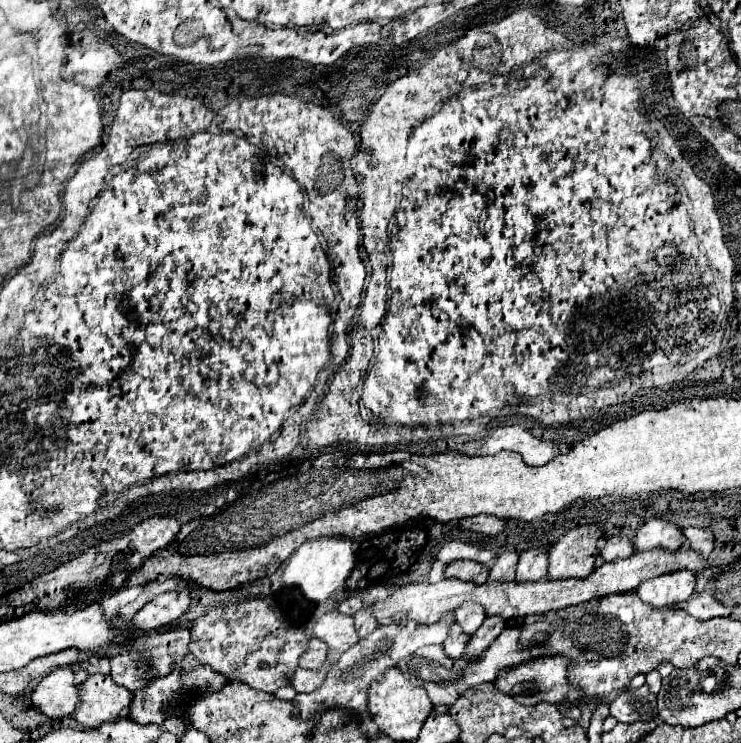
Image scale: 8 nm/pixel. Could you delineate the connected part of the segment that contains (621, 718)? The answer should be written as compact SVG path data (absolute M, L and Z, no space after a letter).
M648 684L638 690L626 688L610 704L610 716L618 722L650 722L656 718L656 694L650 692Z

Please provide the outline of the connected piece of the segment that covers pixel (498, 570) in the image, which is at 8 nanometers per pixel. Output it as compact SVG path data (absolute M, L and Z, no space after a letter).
M504 552L496 558L494 566L490 568L490 578L500 580L500 582L510 582L514 580L516 574L516 564L518 564L518 552Z

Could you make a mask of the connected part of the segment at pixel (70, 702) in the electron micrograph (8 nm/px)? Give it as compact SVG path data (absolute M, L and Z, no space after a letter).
M70 668L52 670L30 696L32 706L50 718L72 716L78 704L78 686Z

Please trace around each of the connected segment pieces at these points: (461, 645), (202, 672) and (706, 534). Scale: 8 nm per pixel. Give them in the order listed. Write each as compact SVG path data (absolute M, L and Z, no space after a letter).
M454 624L454 630L450 630L450 638L446 638L446 642L444 642L446 654L450 658L460 658L460 654L464 654L464 650L466 650L468 642L470 642L470 636L458 624Z
M200 666L190 673L183 674L182 682L186 688L205 689L211 687L211 691L218 691L229 681L221 674L214 672L210 666Z
M688 528L688 540L692 542L692 548L702 550L702 554L706 554L706 558L710 556L712 548L714 548L714 534L712 530L704 530L704 528Z

